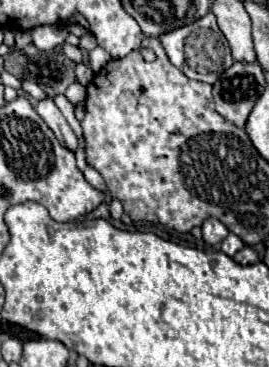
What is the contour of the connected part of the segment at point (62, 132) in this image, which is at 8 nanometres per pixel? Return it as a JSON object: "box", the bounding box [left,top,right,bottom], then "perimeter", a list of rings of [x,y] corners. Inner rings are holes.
{"box":[35,98,77,152],"perimeter":[[[47,98],[47,100],[37,102],[35,110],[37,110],[37,114],[45,120],[45,124],[53,130],[53,134],[57,136],[57,140],[59,140],[67,150],[75,152],[75,150],[77,150],[77,136],[75,136],[75,132],[71,130],[71,126],[67,124],[67,120],[63,118],[63,114],[59,112],[59,108],[53,104],[53,100]]]}

